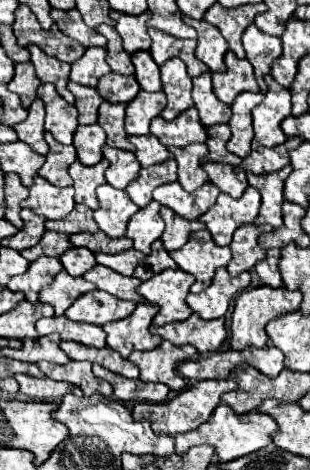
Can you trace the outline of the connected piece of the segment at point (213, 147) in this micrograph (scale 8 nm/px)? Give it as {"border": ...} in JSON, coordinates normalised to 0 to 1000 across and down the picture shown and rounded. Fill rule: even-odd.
{"border":[[[690,264],[690,268],[665,272],[665,281],[671,281],[671,298],[665,298],[671,332],[665,332],[665,340],[768,353],[774,336],[729,319],[729,298],[742,294],[742,268],[735,264]]]}

